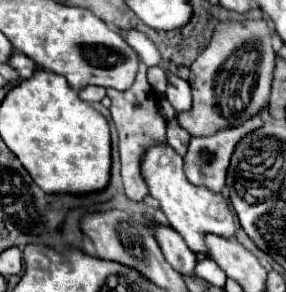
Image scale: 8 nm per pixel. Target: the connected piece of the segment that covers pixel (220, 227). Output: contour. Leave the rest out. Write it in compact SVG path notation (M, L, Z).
M160 142L160 144L146 148L142 162L140 162L140 170L142 170L142 176L148 186L150 196L158 200L164 216L168 218L168 224L180 232L180 236L186 240L190 250L194 250L196 254L198 252L204 254L202 238L206 232L212 232L212 234L218 234L224 238L234 236L234 232L236 232L234 216L232 216L232 210L230 210L228 202L224 200L224 196L190 184L184 174L182 156L170 144Z

